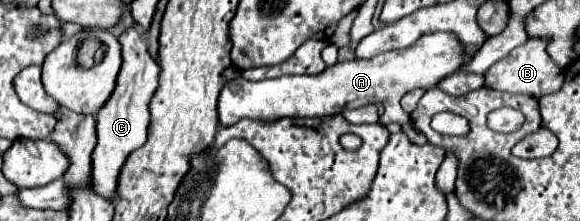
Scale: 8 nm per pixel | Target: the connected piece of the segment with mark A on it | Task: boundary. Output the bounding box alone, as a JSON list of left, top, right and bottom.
[218,32,466,128]

